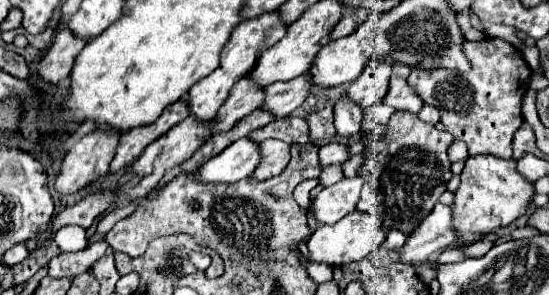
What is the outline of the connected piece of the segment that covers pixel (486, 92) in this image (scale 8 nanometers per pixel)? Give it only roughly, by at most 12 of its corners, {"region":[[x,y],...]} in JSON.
{"region":[[500,38],[464,42],[470,72],[412,70],[470,156],[512,158],[528,64]]}

